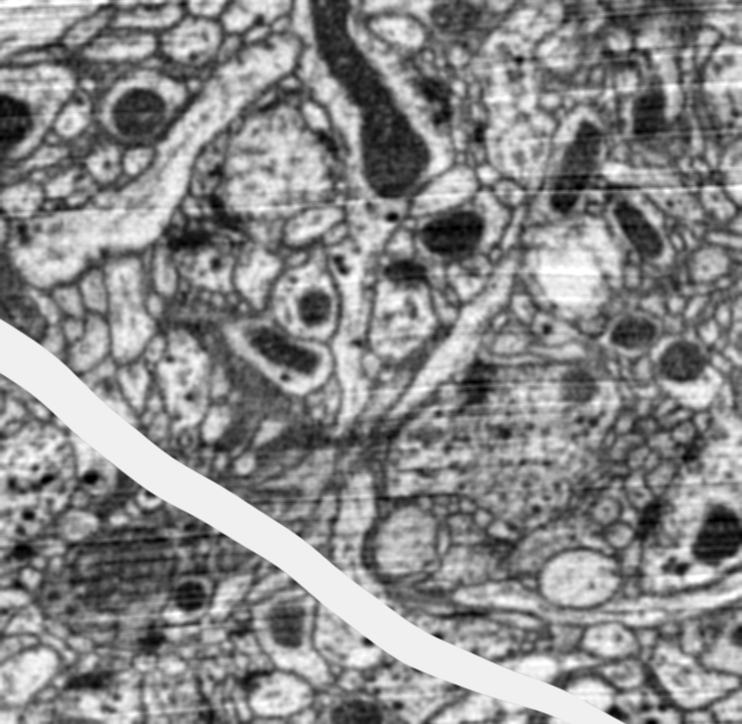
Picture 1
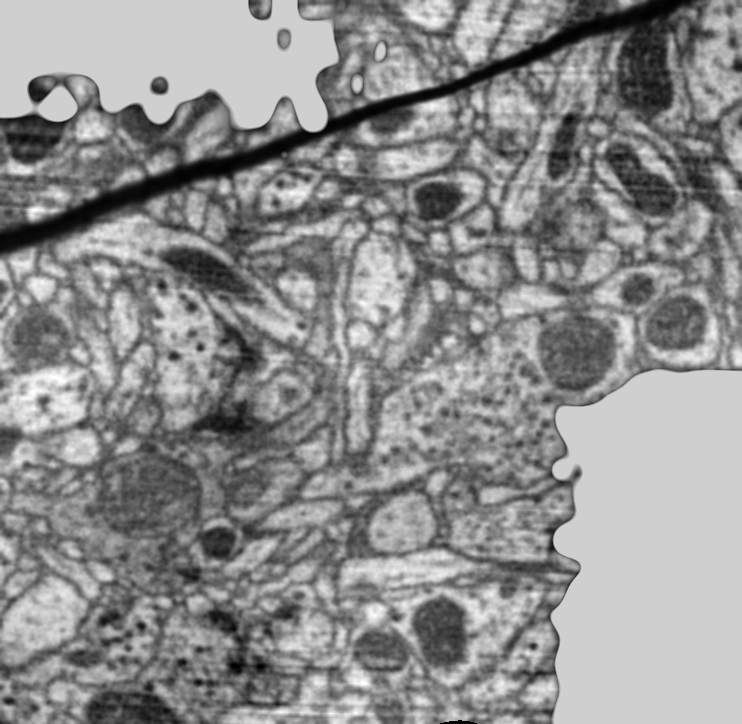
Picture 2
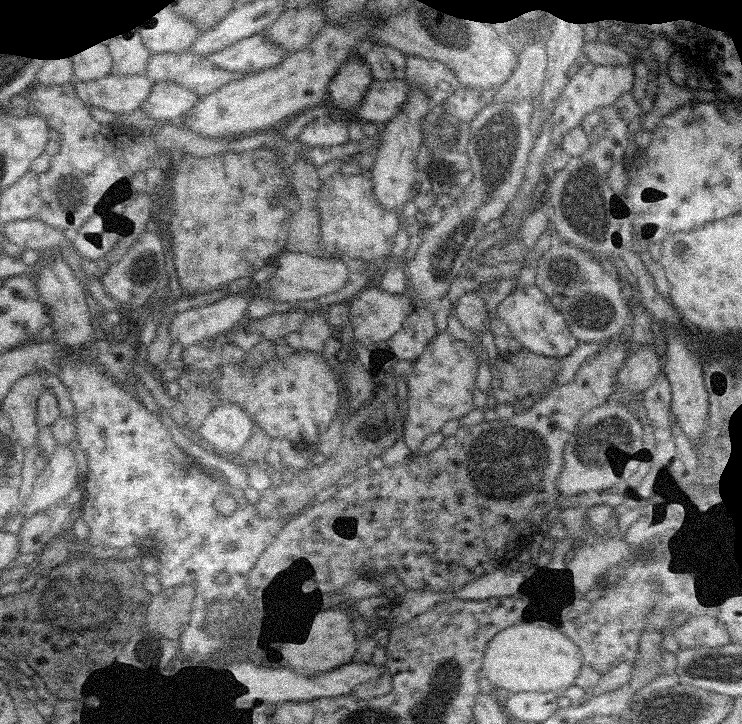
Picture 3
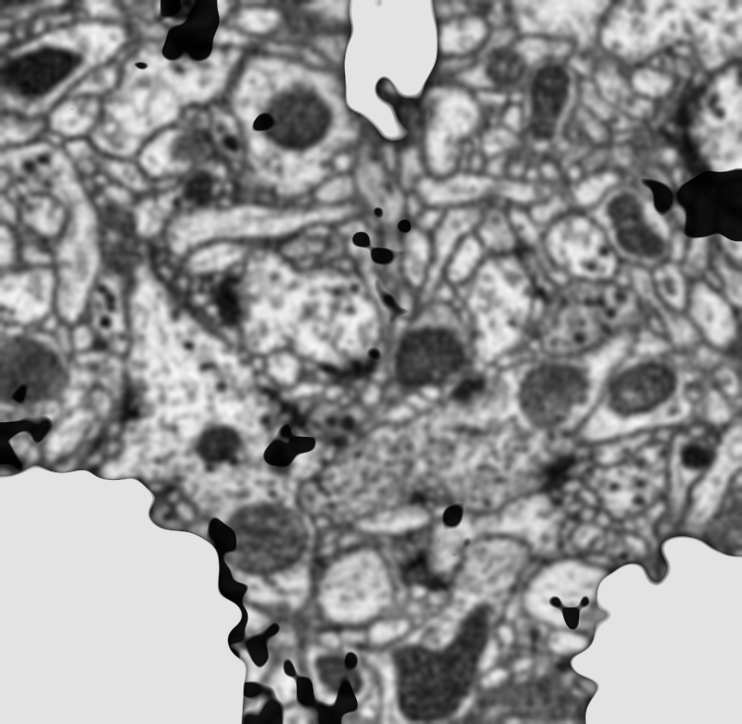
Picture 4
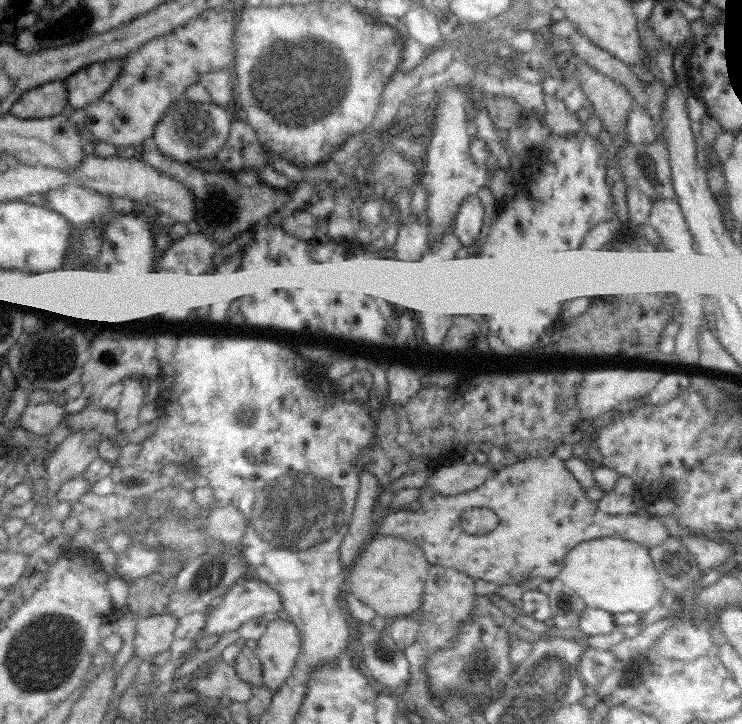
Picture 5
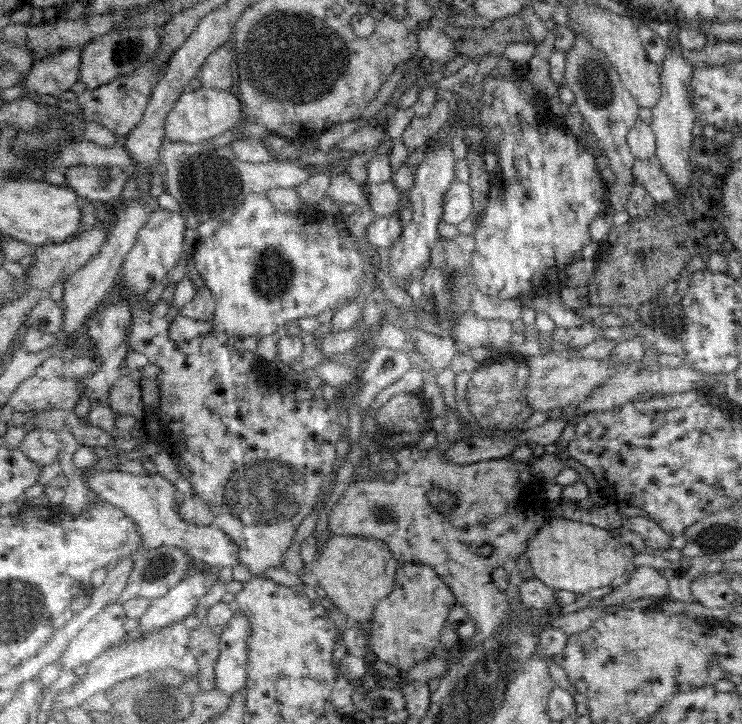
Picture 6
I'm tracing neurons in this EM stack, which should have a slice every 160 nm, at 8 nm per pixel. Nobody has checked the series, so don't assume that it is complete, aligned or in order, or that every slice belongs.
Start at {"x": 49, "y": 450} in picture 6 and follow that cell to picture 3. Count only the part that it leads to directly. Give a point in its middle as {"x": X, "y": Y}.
{"x": 59, "y": 478}

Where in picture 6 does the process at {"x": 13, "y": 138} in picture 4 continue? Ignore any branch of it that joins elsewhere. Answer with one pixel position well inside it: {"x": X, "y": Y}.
{"x": 51, "y": 77}

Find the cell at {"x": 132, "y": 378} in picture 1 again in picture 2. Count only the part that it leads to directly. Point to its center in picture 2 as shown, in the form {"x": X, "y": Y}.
{"x": 133, "y": 375}

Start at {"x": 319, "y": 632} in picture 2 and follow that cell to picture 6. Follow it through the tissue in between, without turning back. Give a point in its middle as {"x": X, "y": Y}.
{"x": 231, "y": 668}

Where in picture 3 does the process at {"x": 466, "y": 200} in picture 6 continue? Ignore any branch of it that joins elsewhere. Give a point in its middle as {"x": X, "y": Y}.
{"x": 410, "y": 344}

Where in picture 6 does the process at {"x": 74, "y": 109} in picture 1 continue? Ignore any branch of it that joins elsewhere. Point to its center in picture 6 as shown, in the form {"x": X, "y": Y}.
{"x": 121, "y": 52}

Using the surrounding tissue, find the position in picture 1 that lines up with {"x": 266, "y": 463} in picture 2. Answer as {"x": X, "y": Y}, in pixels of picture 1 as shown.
{"x": 259, "y": 494}

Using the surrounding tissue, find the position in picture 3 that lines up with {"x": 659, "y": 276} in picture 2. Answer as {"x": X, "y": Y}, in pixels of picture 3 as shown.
{"x": 595, "y": 394}

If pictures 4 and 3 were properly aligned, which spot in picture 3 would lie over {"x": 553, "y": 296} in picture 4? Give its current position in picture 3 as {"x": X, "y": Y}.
{"x": 502, "y": 359}

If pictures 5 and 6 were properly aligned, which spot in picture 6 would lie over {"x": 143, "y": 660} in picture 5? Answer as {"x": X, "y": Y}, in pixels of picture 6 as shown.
{"x": 107, "y": 631}

